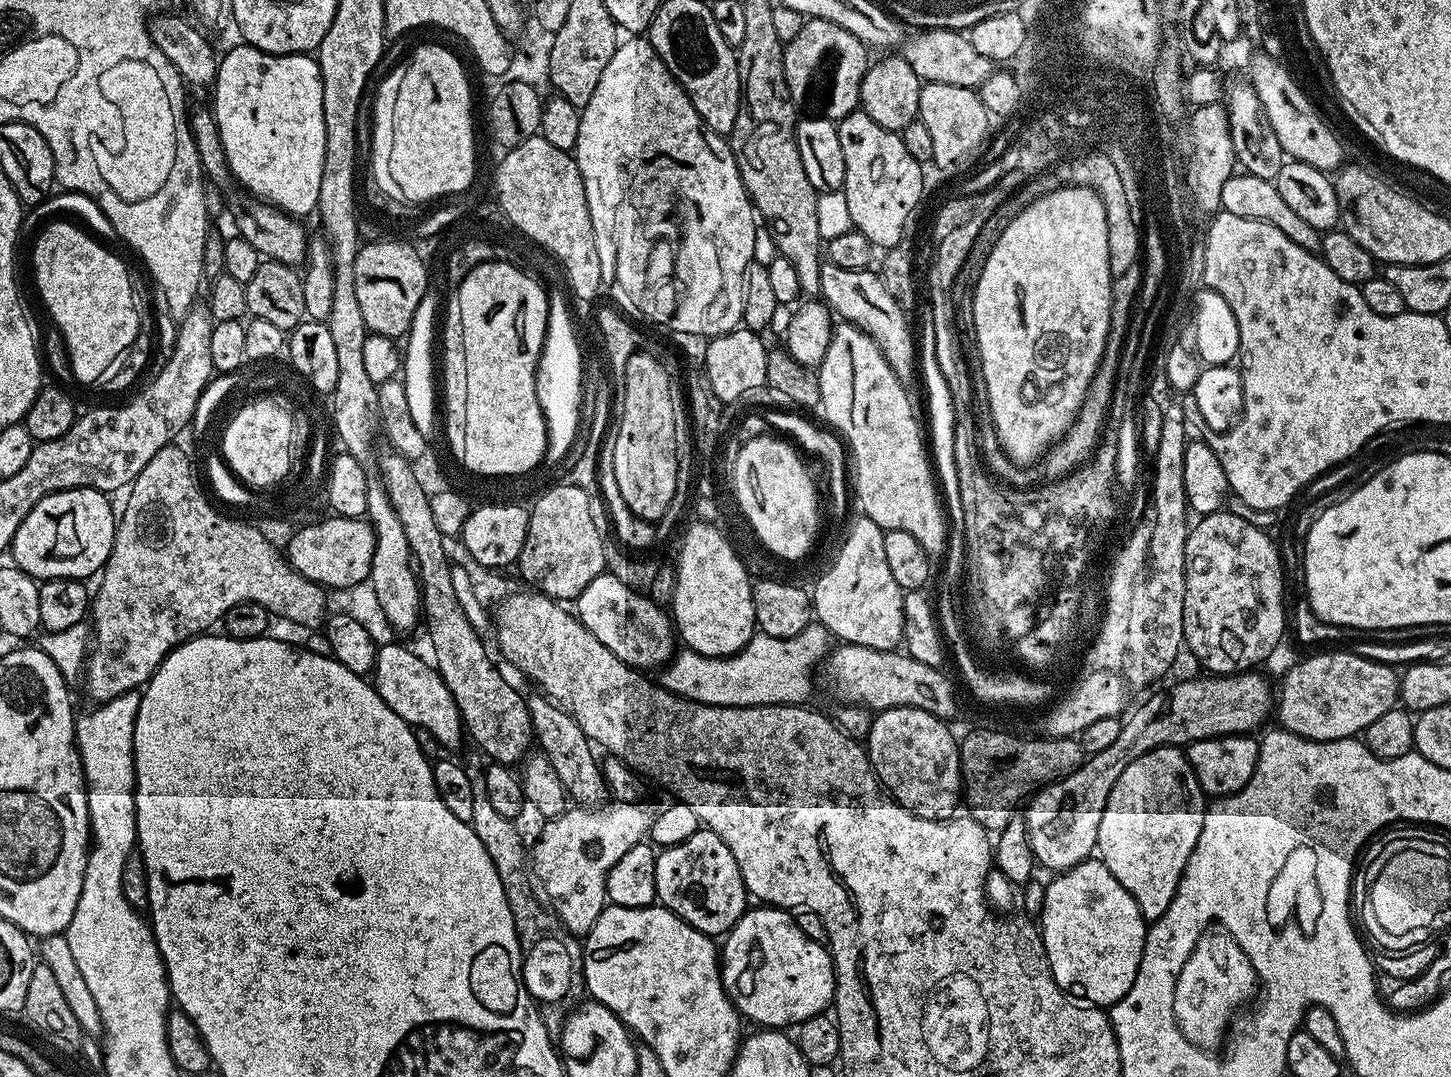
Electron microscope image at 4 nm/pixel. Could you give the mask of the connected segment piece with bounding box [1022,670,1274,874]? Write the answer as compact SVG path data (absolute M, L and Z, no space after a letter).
M1249 670L1247 672L1241 672L1239 674L1233 674L1230 676L1222 676L1219 674L1204 674L1201 680L1180 680L1173 686L1169 692L1156 692L1149 698L1145 704L1140 704L1132 713L1127 713L1128 721L1125 719L1120 726L1120 733L1118 738L1114 738L1114 743L1111 746L1106 746L1106 750L1098 750L1091 753L1085 759L1084 764L1078 770L1074 770L1074 774L1070 774L1066 778L1062 778L1058 782L1053 784L1045 784L1039 792L1035 793L1027 801L1026 807L1023 809L1022 815L1025 820L1025 830L1028 832L1028 840L1030 850L1032 851L1032 860L1035 861L1040 868L1049 868L1049 873L1059 874L1066 871L1067 868L1073 868L1078 866L1078 862L1089 859L1096 852L1096 843L1098 842L1098 825L1102 823L1102 810L1106 810L1106 798L1110 798L1110 790L1114 790L1114 782L1118 782L1118 778L1122 778L1122 770L1126 770L1126 766L1130 766L1130 762L1134 762L1134 758L1142 758L1142 754L1146 754L1152 748L1162 748L1165 746L1187 746L1198 742L1199 740L1205 740L1206 738L1218 738L1219 736L1242 736L1245 734L1255 733L1255 728L1263 729L1267 722L1268 716L1273 715L1274 712L1274 688L1268 685L1268 680L1264 676L1259 676L1259 671Z

